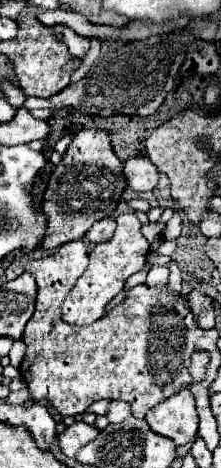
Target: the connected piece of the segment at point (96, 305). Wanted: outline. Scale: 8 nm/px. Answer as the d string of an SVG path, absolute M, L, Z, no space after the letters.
M134 211L122 213L116 219L114 237L108 243L96 245L94 251L90 253L88 269L84 271L84 275L78 279L78 283L62 303L62 319L74 325L90 325L100 317L104 317L106 305L124 289L126 279L144 267L148 253L150 253L150 243L142 235L142 223L134 215Z

